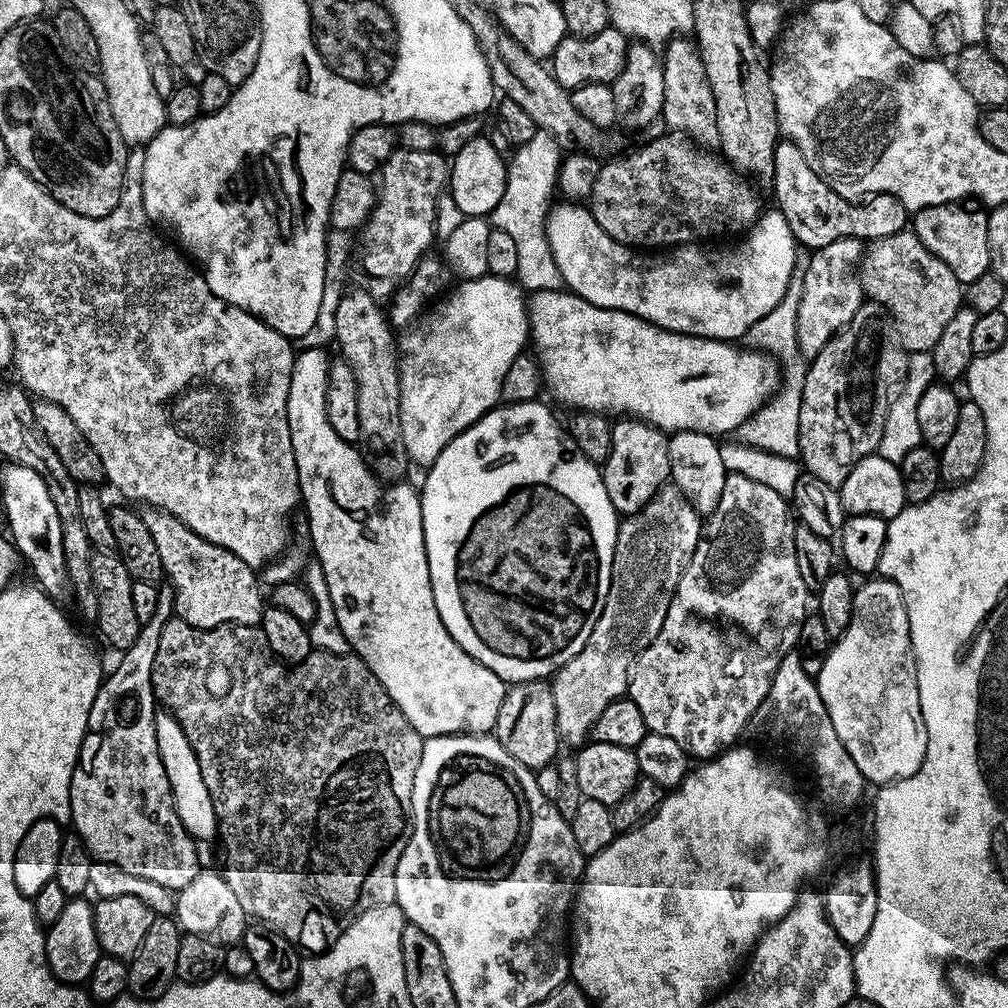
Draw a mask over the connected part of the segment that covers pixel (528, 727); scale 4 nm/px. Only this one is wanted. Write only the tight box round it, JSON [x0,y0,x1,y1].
[494,679,562,770]

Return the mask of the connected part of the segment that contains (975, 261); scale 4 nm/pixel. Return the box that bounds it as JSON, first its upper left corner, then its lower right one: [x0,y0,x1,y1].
[910,202,991,286]

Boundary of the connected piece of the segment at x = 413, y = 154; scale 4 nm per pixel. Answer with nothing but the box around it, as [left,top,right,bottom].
[360,147,449,297]

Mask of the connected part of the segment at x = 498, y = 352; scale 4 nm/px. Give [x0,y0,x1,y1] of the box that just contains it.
[398,274,530,465]

